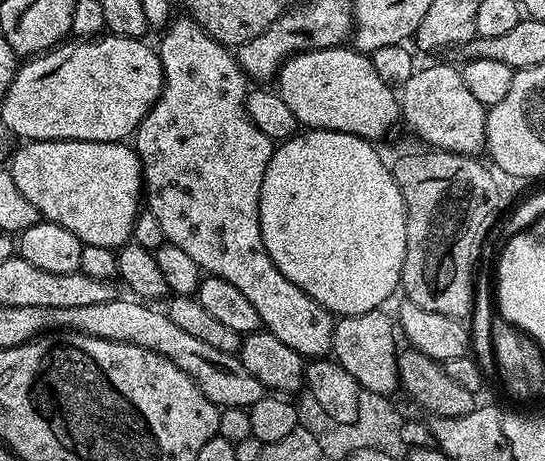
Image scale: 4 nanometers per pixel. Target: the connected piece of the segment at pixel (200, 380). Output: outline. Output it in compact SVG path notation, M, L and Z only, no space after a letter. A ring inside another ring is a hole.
M148 304L137 309L137 342L145 349L153 349L162 354L171 363L183 370L194 383L201 388L203 395L211 399L218 407L248 407L256 403L260 397L266 396L267 388L247 367L243 367L237 353L215 351L207 343L187 335L176 323L171 323L168 312L153 309Z

